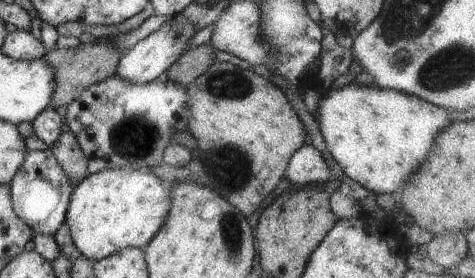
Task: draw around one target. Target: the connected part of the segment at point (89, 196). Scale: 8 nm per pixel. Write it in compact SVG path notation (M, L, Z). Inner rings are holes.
M131 167L105 169L89 175L73 189L65 219L75 248L86 259L94 262L103 260L124 248L143 249L166 223L173 206L171 184L172 182L156 176L150 168L146 170Z

